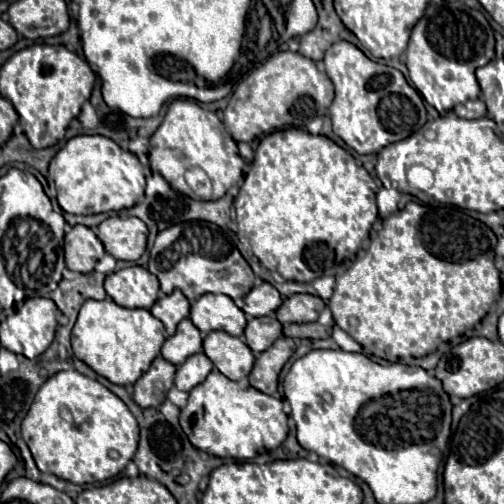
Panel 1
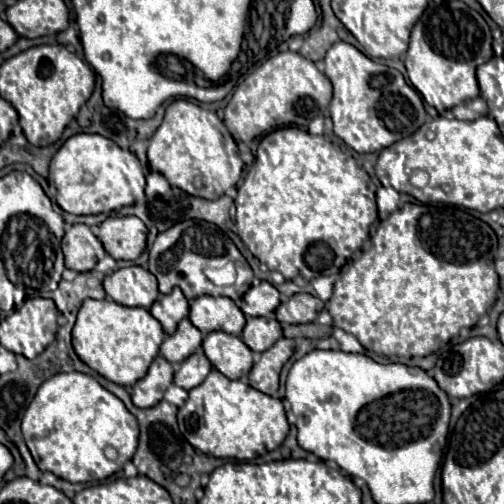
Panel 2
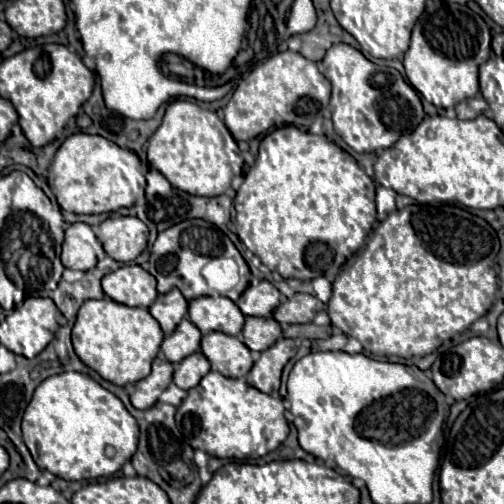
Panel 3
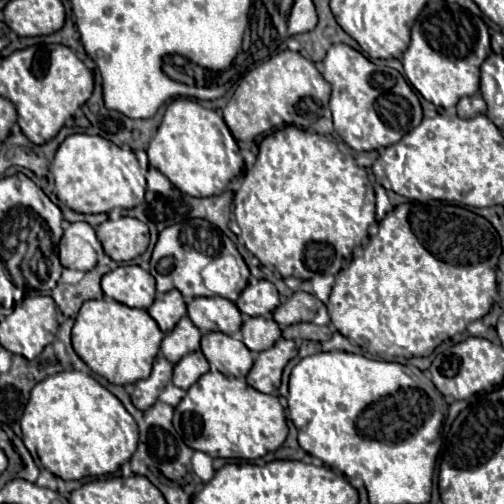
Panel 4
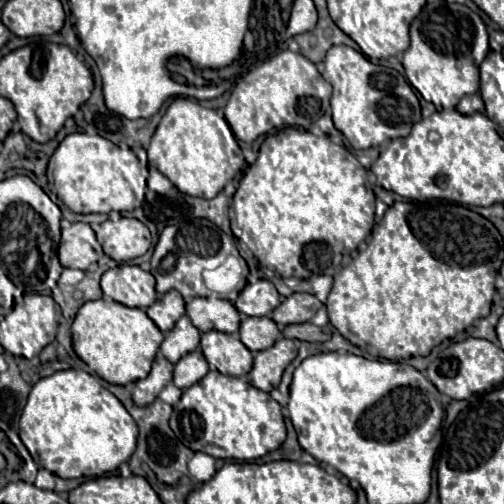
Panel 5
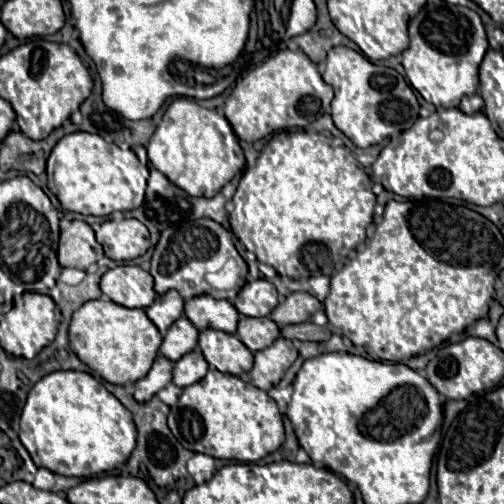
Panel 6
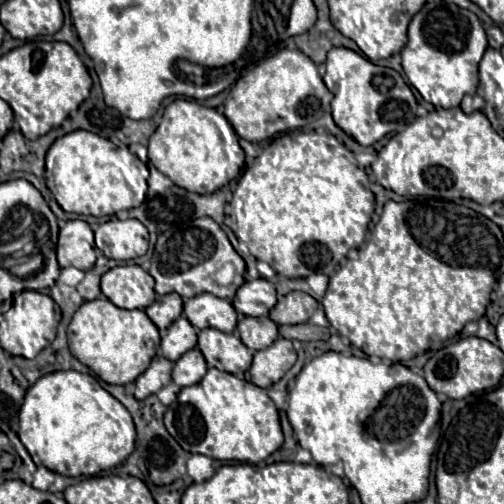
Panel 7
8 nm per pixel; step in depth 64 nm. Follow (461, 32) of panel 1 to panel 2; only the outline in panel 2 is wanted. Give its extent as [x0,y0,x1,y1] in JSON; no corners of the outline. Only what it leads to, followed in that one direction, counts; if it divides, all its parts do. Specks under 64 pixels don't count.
[406,2,492,114]

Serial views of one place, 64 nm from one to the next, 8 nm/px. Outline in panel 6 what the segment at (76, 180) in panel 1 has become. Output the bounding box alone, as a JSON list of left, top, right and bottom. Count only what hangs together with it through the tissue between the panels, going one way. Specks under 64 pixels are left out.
[46,132,149,216]

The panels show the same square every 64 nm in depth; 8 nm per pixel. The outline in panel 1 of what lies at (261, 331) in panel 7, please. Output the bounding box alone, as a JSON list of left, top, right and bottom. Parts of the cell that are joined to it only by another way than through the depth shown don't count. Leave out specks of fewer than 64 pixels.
[244,316,282,352]

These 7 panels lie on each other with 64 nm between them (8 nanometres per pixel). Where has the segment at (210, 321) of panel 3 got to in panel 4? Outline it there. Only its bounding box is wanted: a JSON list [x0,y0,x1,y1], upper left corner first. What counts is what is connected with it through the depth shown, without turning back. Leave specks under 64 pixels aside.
[188,296,242,334]

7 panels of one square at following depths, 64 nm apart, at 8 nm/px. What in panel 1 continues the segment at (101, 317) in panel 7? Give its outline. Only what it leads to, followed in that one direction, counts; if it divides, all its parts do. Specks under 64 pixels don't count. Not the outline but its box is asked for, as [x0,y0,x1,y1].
[72,298,164,386]

